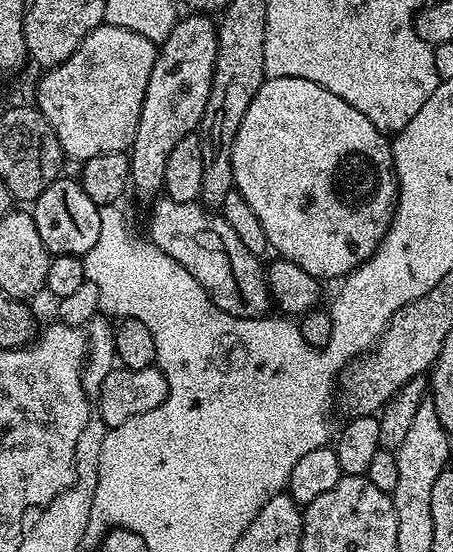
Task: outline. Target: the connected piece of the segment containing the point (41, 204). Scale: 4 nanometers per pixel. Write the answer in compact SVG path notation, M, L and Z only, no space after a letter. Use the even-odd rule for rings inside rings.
M62 175L53 181L51 187L47 187L47 191L43 191L43 195L39 195L36 201L32 202L31 212L35 227L39 227L39 239L43 239L45 250L50 255L84 258L85 253L91 251L91 247L95 247L99 240L99 206L87 199L87 191L83 191L80 180L73 178L72 181L68 175Z

